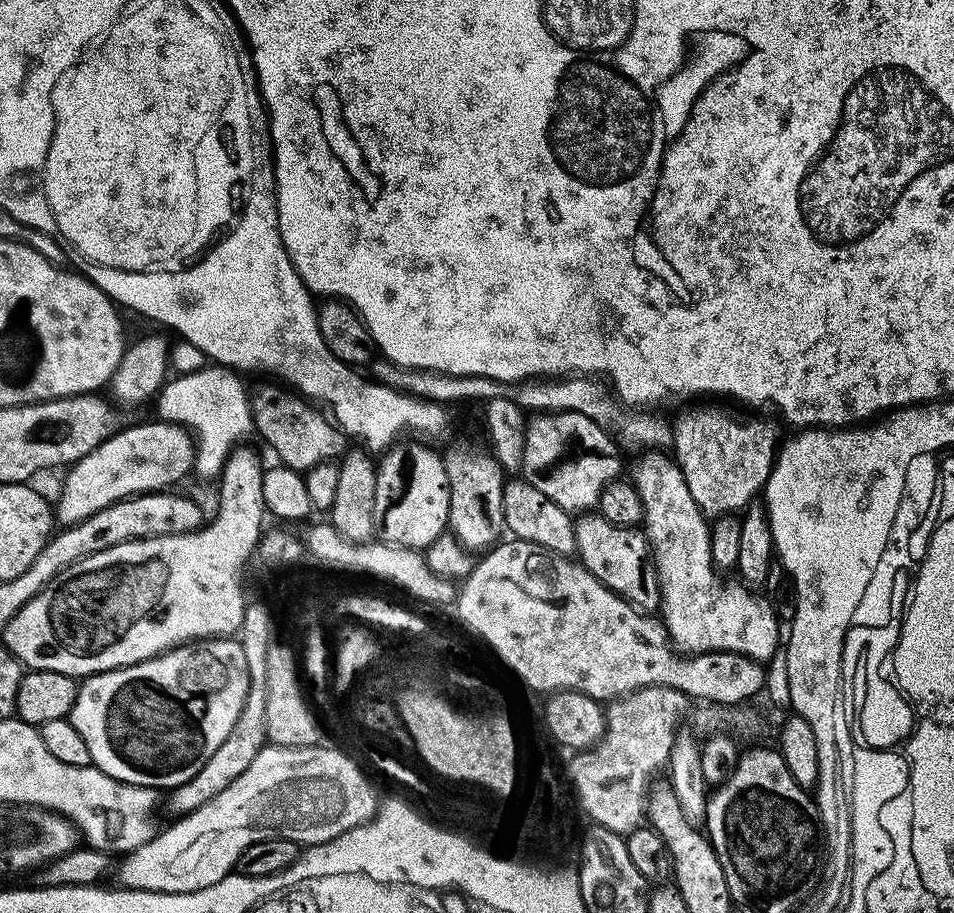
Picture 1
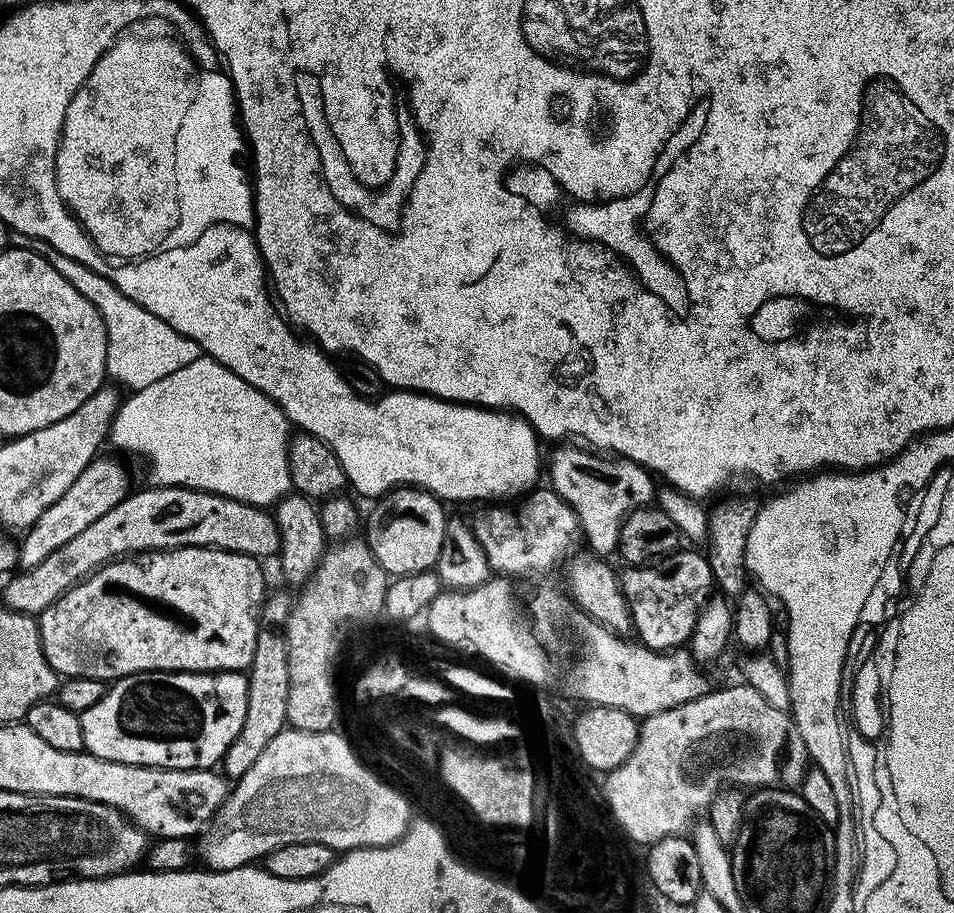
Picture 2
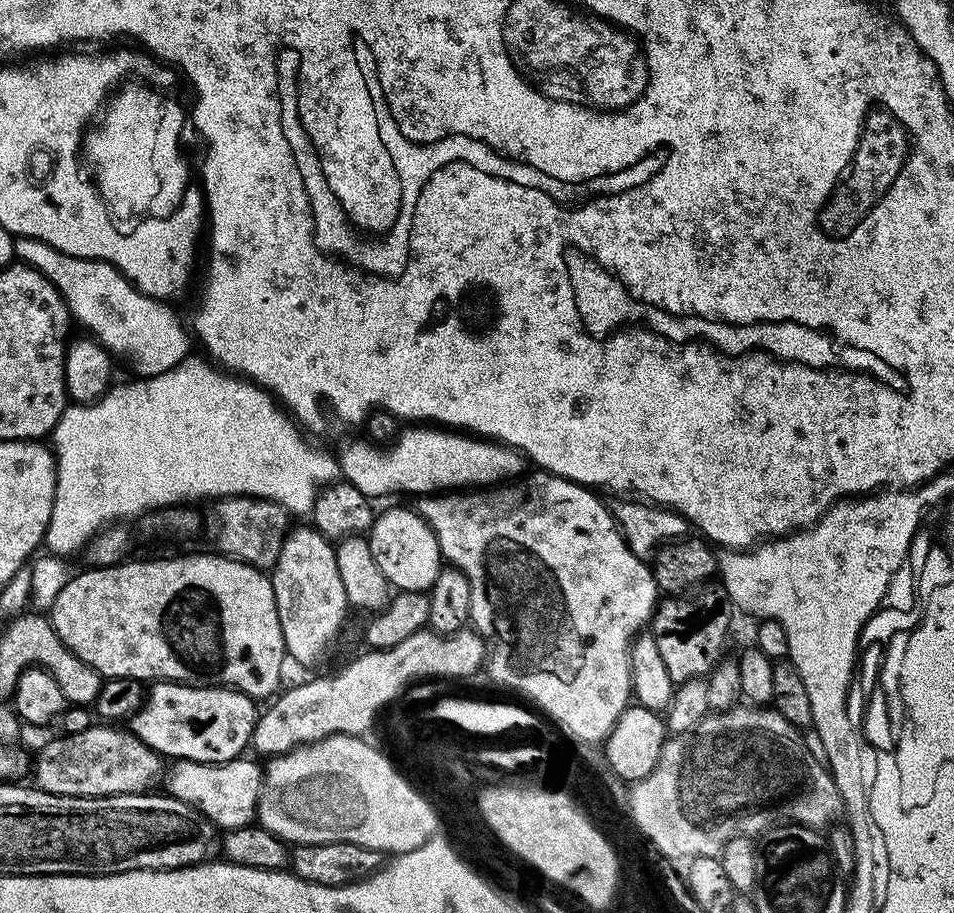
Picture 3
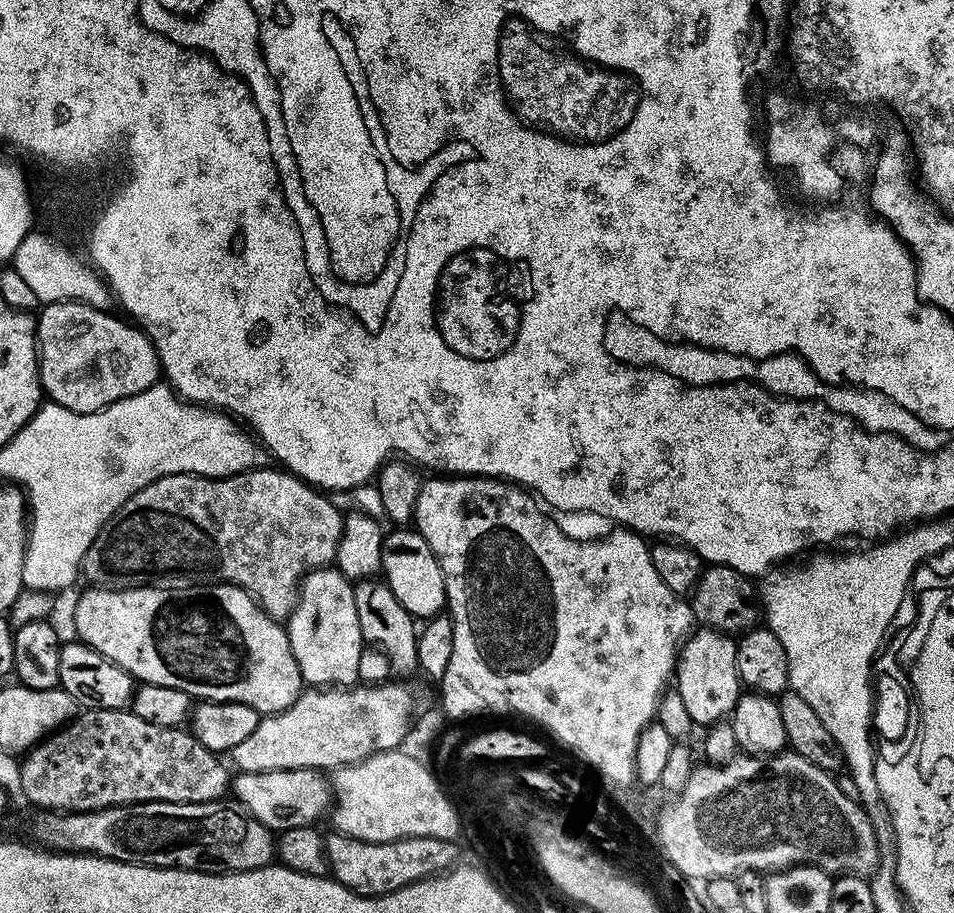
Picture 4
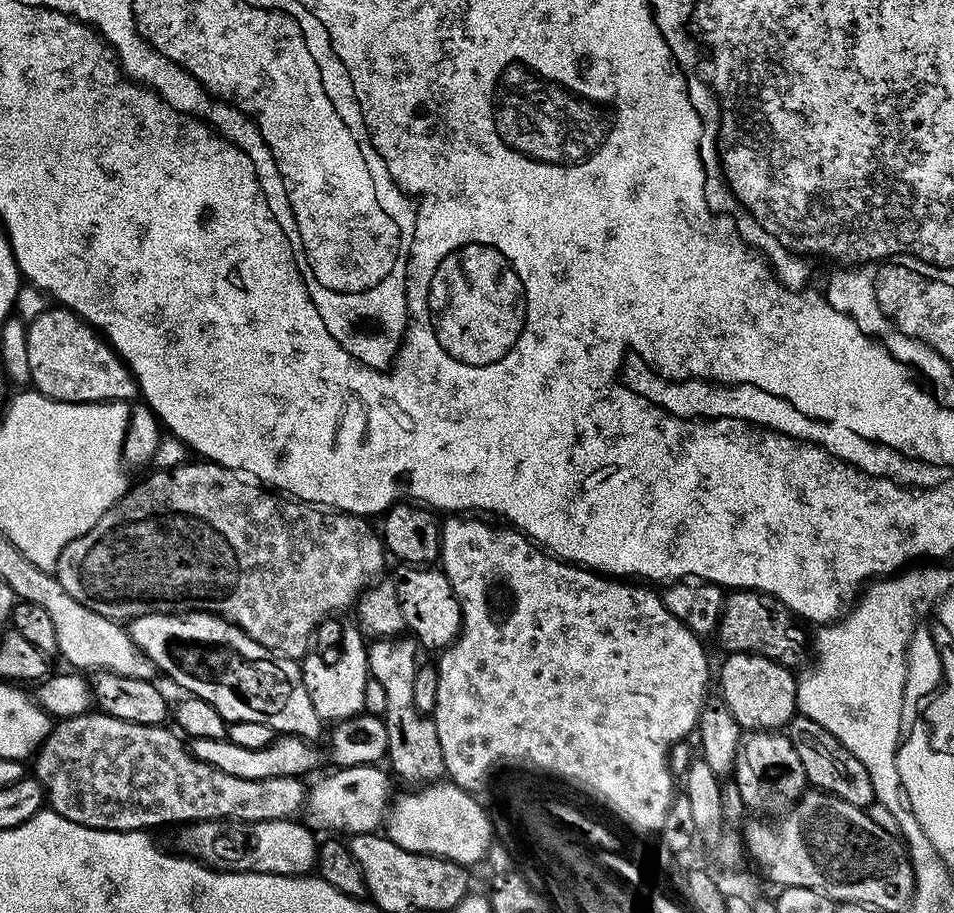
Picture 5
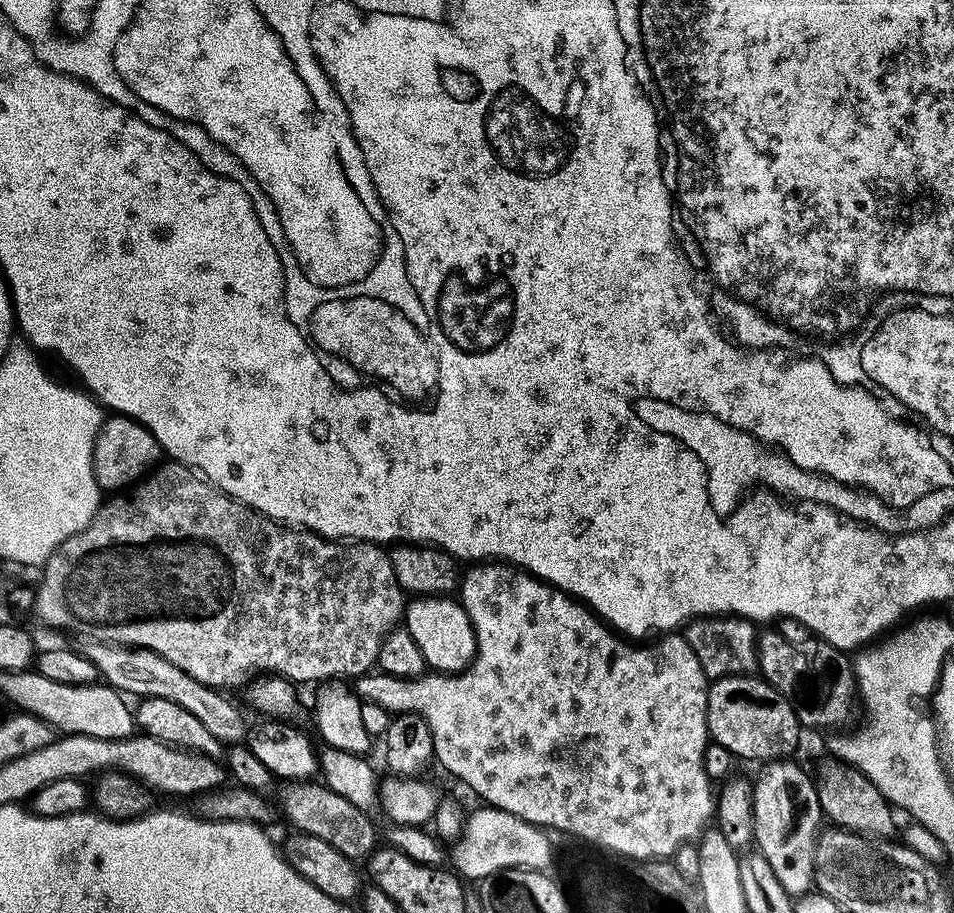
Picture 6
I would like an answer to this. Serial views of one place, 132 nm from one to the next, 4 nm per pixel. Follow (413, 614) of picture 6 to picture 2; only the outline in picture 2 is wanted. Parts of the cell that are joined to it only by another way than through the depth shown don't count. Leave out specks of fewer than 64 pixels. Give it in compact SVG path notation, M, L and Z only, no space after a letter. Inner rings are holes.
M415 486L394 488L373 504L372 513L366 516L366 539L378 566L392 578L435 569L446 527L445 505L432 493Z

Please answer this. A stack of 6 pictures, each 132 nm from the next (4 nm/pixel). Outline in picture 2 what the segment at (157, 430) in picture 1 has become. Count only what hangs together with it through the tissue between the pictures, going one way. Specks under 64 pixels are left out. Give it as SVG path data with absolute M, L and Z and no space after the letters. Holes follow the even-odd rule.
M95 457L58 501L48 506L41 517L25 531L25 537L17 549L19 567L27 570L38 566L64 542L70 542L80 531L86 530L91 522L124 500L129 490L128 478L122 465L110 458Z

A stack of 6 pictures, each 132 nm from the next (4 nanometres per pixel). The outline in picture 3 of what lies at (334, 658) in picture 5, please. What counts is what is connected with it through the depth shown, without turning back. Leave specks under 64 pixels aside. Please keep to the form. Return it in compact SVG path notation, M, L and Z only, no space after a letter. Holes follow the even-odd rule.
M311 526L293 527L284 537L276 564L270 569L270 579L284 635L284 651L298 663L312 666L331 650L331 640L339 634L350 613L342 578L338 578L333 541Z

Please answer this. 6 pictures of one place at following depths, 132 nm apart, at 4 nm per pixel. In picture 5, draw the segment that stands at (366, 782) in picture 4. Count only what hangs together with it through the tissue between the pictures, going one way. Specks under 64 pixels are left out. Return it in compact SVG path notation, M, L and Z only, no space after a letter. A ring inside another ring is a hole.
M433 782L404 792L391 801L386 813L386 835L402 850L443 856L465 866L473 866L493 847L493 821L481 815L473 793L451 782Z

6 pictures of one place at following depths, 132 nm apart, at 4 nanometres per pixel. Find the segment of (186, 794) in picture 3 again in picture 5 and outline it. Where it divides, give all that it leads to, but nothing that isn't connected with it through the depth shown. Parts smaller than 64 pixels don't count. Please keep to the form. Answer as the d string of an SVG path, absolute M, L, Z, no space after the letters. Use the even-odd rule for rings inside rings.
M363 764L349 768L337 767L336 772L324 776L316 785L306 792L307 823L313 829L333 828L333 833L345 828L348 834L357 832L375 832L385 823L386 813L390 807L388 796L388 776L376 764Z

